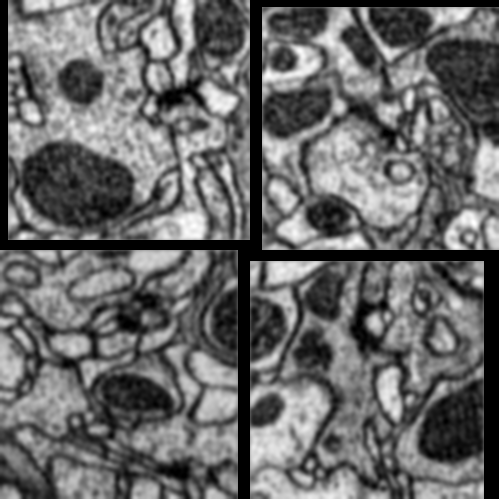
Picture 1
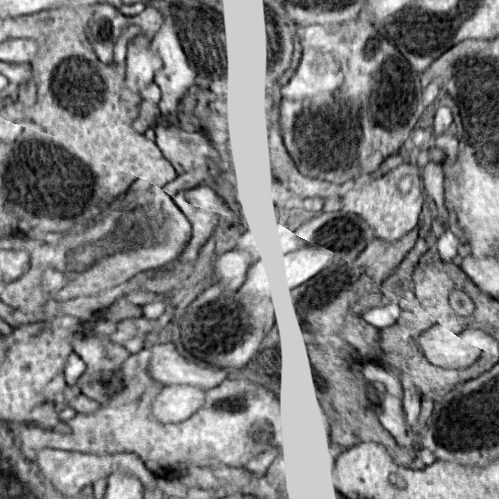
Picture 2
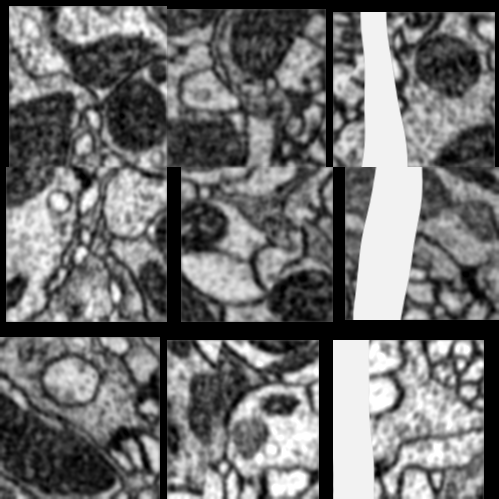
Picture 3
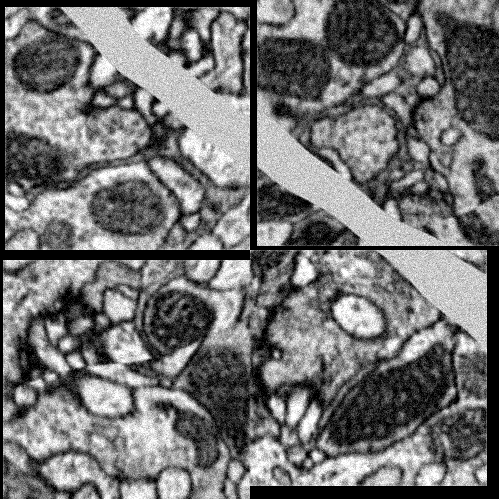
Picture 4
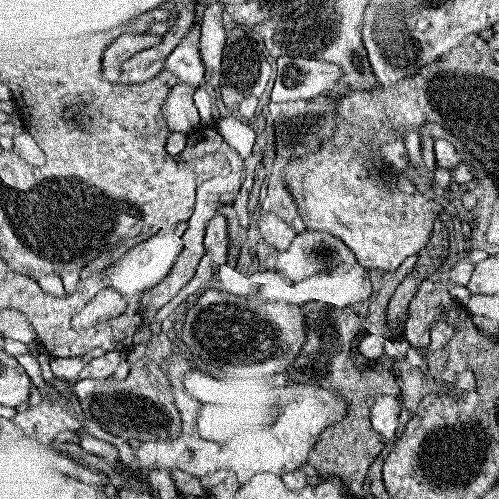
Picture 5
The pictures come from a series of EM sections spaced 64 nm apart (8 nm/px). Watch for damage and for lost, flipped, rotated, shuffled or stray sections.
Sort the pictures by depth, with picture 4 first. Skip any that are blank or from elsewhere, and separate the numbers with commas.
4, 3, 2, 1, 5

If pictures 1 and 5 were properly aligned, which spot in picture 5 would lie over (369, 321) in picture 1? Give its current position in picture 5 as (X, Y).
(365, 345)

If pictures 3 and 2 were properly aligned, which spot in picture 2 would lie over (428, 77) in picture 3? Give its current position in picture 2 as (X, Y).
(99, 99)

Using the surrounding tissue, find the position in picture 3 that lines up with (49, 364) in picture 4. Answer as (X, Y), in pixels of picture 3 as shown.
(474, 375)

